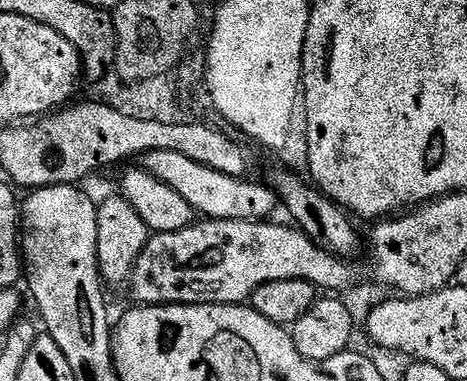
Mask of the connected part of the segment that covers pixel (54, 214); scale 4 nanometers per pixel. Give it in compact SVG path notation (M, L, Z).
M56 183L54 185L35 187L31 189L24 202L21 203L21 229L20 251L22 255L22 272L24 275L24 284L27 284L28 290L36 304L36 308L42 318L40 319L43 329L46 331L47 337L50 337L58 344L58 348L68 350L68 346L76 346L76 342L80 342L80 346L88 346L88 342L92 342L92 346L96 346L96 350L112 350L111 344L111 327L108 326L108 312L104 302L104 281L100 275L98 268L98 220L97 203L82 190L81 187L71 183Z

